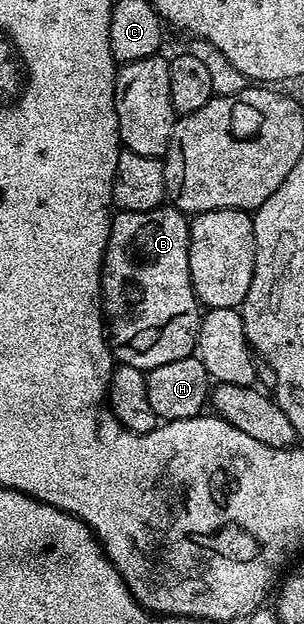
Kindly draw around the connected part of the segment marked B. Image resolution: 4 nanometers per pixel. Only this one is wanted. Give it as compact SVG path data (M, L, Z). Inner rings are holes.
M160 206L153 210L140 212L116 211L111 218L111 229L103 255L103 315L106 317L105 328L109 333L111 351L119 364L128 364L134 368L150 370L157 366L165 366L165 362L177 362L181 358L192 355L196 351L199 339L199 321L201 319L201 305L195 298L195 291L191 285L189 274L189 242L191 230L189 220L184 213L174 206Z

